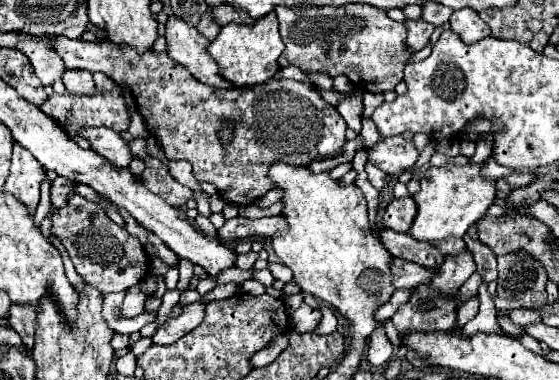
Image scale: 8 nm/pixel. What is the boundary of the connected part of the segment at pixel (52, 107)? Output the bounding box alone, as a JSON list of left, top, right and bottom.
[40,90,128,138]

